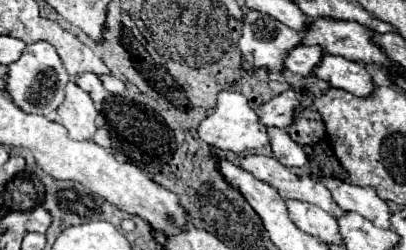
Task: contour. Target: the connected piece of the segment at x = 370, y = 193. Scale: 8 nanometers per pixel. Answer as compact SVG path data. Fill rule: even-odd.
M314 177L314 179L318 179L328 187L334 201L344 211L354 211L372 221L376 227L382 229L390 227L390 209L386 201L382 201L372 187L358 187L334 177Z

